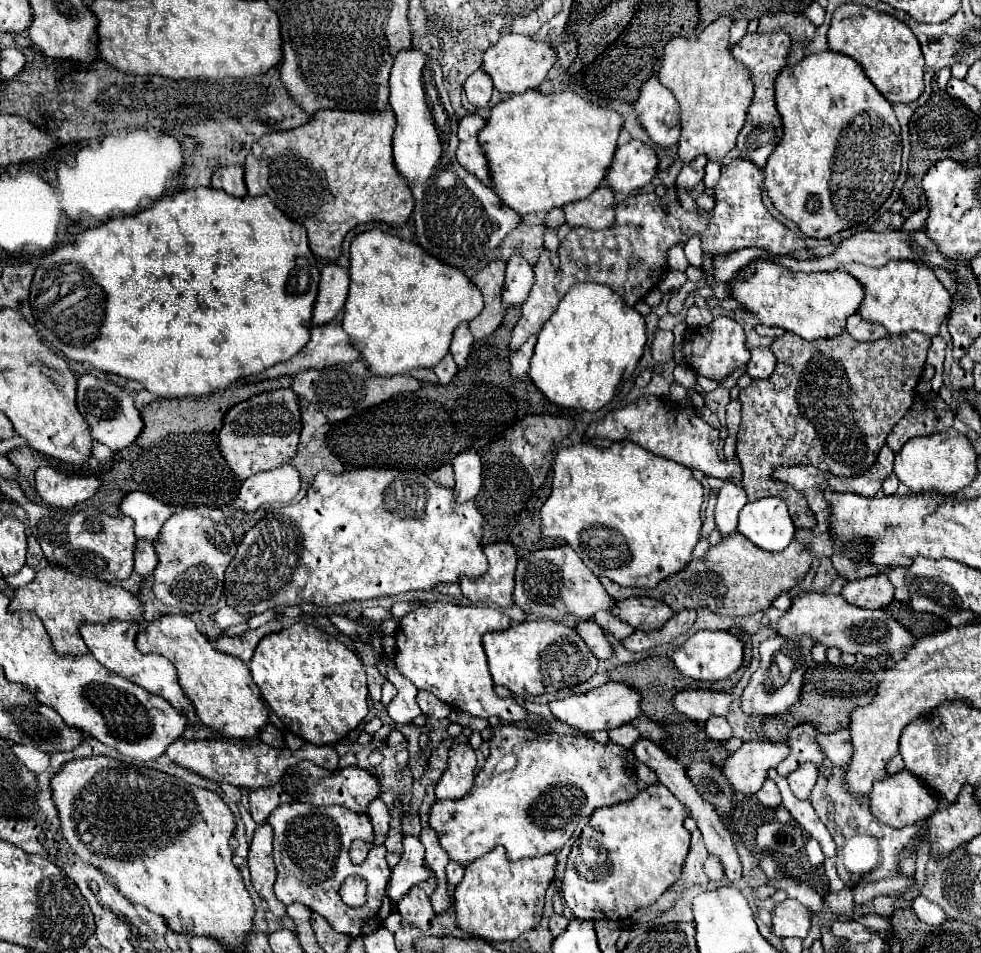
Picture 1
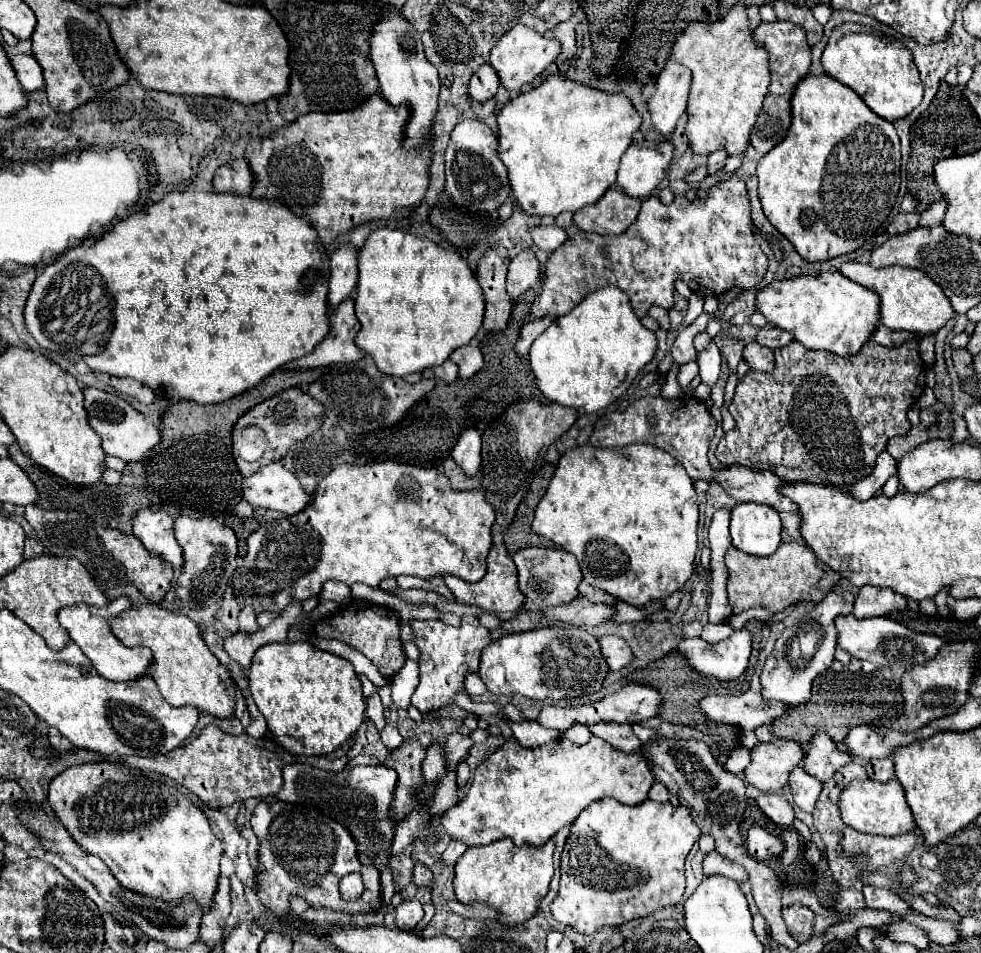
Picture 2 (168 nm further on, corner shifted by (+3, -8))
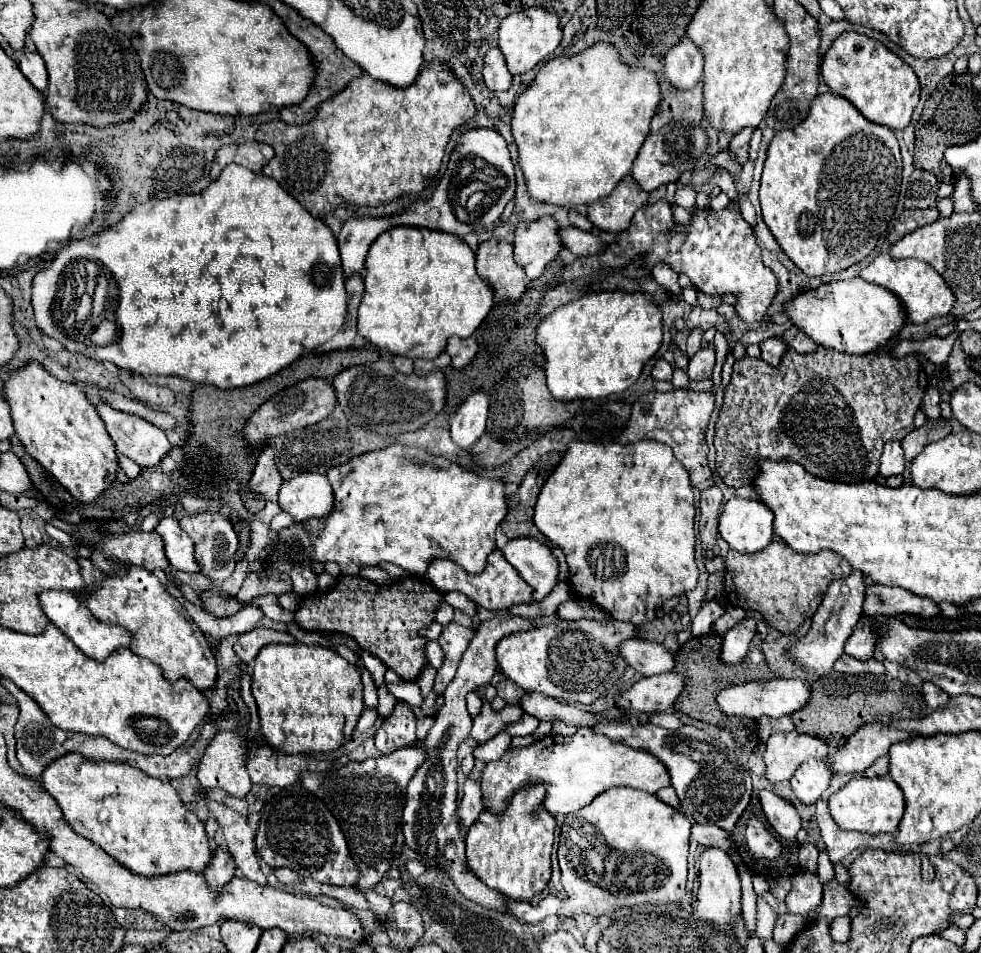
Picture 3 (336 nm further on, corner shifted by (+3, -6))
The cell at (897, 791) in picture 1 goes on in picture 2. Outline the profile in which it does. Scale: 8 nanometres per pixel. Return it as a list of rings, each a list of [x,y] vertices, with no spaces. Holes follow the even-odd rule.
[[[891,779],[887,783],[879,781],[853,781],[845,793],[839,797],[839,809],[841,809],[841,819],[863,833],[873,833],[873,835],[883,835],[883,837],[895,837],[907,831],[915,829],[915,819],[911,815],[911,807],[907,805],[903,787],[897,779]]]

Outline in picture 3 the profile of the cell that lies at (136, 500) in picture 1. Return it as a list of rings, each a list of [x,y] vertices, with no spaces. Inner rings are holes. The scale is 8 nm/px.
[[[163,517],[155,529],[165,541],[165,555],[173,569],[185,573],[199,573],[201,567],[193,555],[191,537],[179,527],[175,517]]]

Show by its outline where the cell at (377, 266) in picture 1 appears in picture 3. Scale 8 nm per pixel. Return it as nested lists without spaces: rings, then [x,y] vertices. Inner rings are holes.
[[[399,225],[381,233],[365,261],[365,295],[357,313],[359,333],[377,349],[409,359],[437,357],[449,337],[471,337],[493,307],[493,287],[475,271],[475,253],[459,237],[427,227]]]

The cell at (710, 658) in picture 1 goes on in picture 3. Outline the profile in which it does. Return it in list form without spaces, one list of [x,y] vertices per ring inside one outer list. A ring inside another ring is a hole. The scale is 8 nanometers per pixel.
[[[745,617],[741,619],[735,627],[731,627],[725,635],[723,635],[723,653],[721,653],[721,659],[725,663],[739,663],[745,655],[747,655],[747,649],[749,649],[749,643],[755,635],[755,617]]]

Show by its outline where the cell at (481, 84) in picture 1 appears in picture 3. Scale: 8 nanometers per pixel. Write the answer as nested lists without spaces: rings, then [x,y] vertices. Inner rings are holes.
[[[493,47],[489,49],[489,53],[485,55],[485,67],[483,67],[483,77],[485,83],[491,91],[507,91],[511,87],[513,75],[509,73],[507,65],[505,65],[505,57],[501,57],[501,49]]]

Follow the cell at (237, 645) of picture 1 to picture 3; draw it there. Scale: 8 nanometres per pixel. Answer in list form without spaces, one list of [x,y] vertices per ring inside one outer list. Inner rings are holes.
[[[257,627],[253,631],[247,631],[247,633],[241,633],[239,639],[235,641],[235,653],[241,661],[245,663],[251,663],[259,649],[265,647],[265,645],[271,645],[271,643],[295,643],[295,637],[289,635],[287,631],[275,631],[275,629],[263,629],[263,627]]]

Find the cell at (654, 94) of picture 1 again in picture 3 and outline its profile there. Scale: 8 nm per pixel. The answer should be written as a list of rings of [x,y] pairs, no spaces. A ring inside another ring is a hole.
[[[683,37],[665,55],[665,75],[677,89],[693,89],[703,73],[703,53]]]

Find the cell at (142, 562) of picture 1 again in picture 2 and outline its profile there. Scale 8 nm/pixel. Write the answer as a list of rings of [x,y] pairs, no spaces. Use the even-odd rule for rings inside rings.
[[[121,595],[119,599],[111,601],[105,607],[95,605],[79,605],[79,607],[67,607],[59,611],[59,623],[65,627],[71,635],[71,639],[81,647],[81,651],[91,659],[97,673],[109,681],[135,681],[139,677],[145,677],[149,673],[149,667],[153,665],[153,653],[147,647],[129,649],[125,647],[111,631],[109,621],[115,615],[121,615],[133,605],[133,601],[127,595]]]

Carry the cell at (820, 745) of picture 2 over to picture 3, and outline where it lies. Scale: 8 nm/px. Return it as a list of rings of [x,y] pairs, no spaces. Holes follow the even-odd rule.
[[[881,721],[861,725],[841,747],[839,755],[827,757],[827,767],[833,773],[863,773],[877,757],[887,755],[893,743],[909,737],[913,737],[913,733]]]

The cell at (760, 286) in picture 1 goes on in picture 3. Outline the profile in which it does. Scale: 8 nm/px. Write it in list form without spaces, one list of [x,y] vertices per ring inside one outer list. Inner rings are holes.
[[[861,277],[833,281],[829,285],[821,285],[815,291],[805,291],[785,305],[785,313],[815,343],[851,355],[877,351],[895,339],[907,323],[905,313],[901,313],[901,303],[897,297],[893,297],[893,293],[889,293],[889,289],[867,283]]]

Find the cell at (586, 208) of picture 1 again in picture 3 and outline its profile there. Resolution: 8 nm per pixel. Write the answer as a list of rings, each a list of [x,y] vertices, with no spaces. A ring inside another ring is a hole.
[[[625,175],[619,185],[601,201],[593,201],[587,211],[587,219],[599,229],[609,233],[621,233],[629,227],[633,213],[647,205],[649,193],[645,193],[631,175]]]

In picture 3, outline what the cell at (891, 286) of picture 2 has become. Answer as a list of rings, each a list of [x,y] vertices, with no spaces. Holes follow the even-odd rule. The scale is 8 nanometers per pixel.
[[[881,253],[871,265],[861,269],[859,277],[893,291],[901,299],[909,323],[925,323],[931,317],[943,317],[955,303],[955,295],[943,277],[929,263],[917,259],[893,259],[889,253]]]

